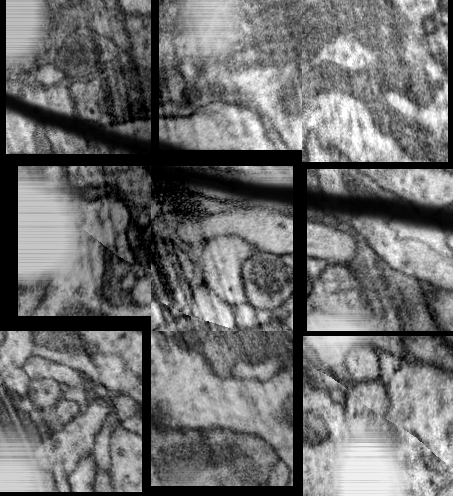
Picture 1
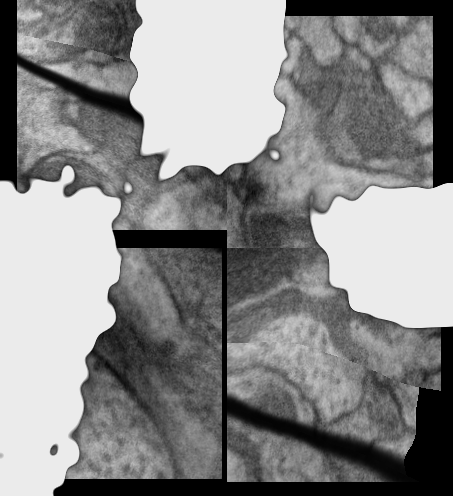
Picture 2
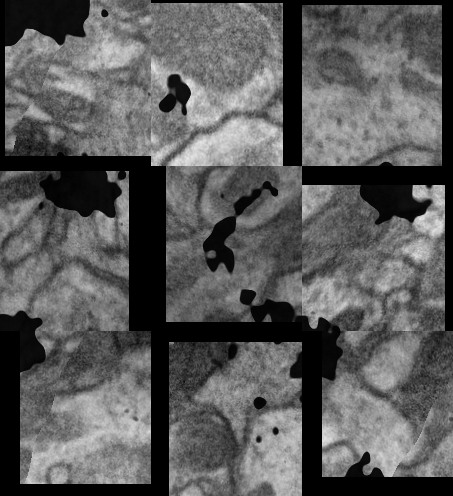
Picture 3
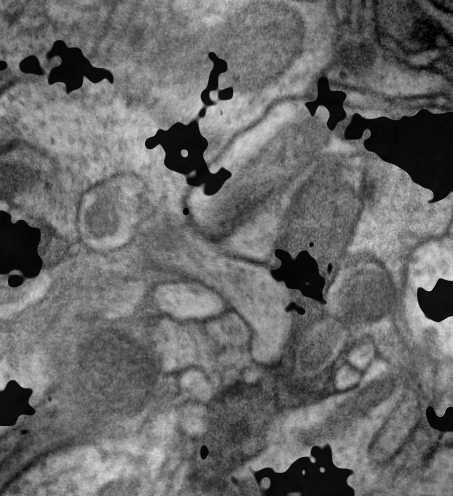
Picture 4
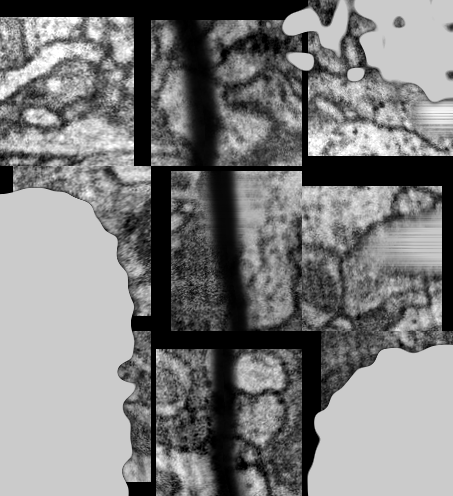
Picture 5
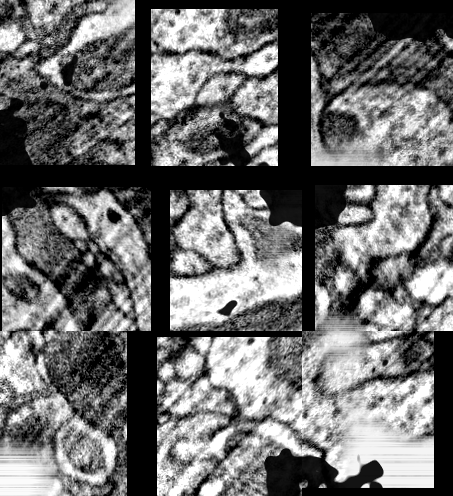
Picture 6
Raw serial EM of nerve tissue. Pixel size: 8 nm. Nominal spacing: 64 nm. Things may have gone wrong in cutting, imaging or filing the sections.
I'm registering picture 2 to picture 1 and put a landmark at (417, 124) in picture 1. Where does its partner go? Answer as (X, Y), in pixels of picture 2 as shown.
(371, 350)

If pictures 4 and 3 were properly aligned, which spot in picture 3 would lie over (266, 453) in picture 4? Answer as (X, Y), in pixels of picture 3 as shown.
(99, 388)

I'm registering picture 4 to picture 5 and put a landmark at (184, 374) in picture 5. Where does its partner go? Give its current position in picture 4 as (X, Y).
(300, 337)

